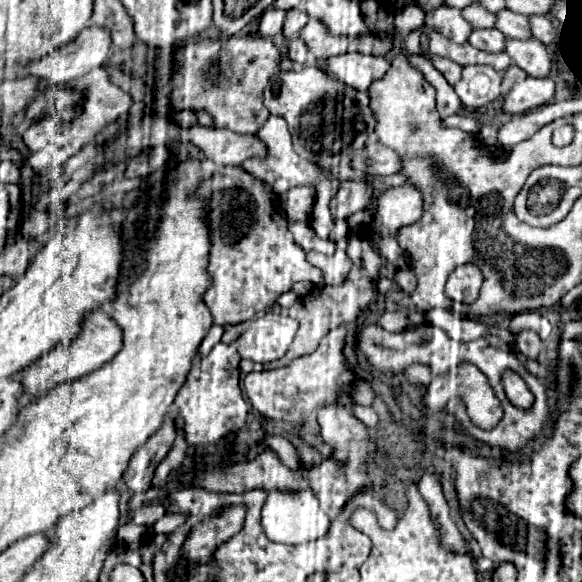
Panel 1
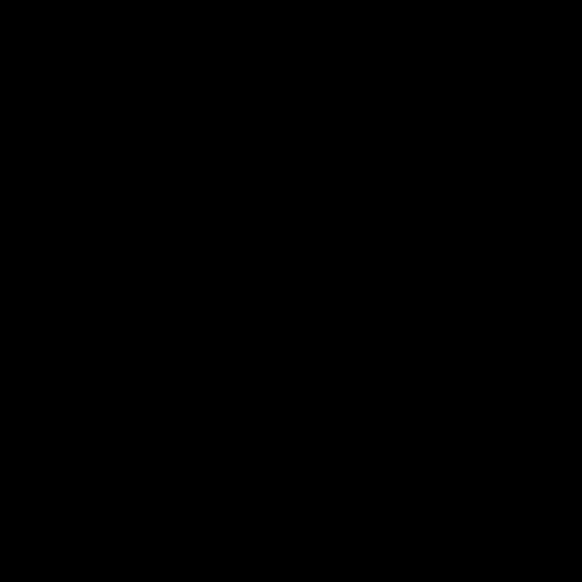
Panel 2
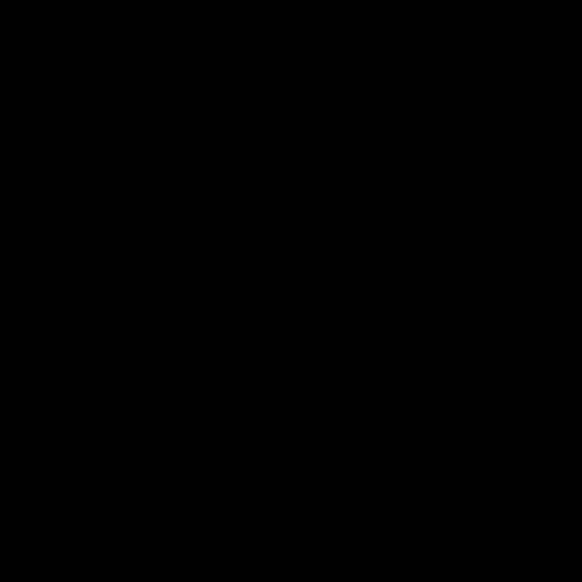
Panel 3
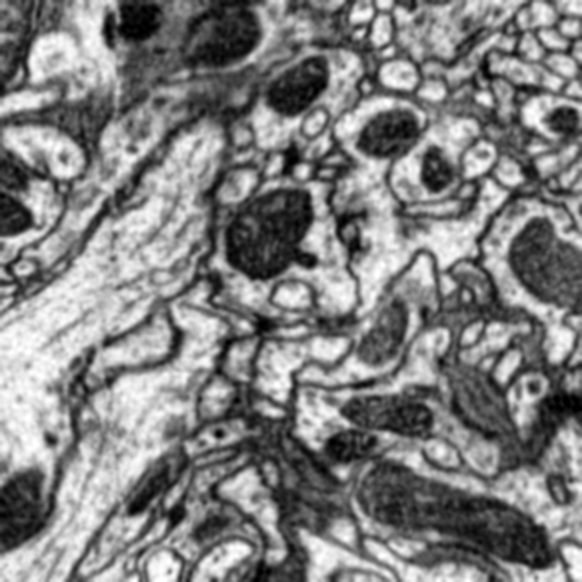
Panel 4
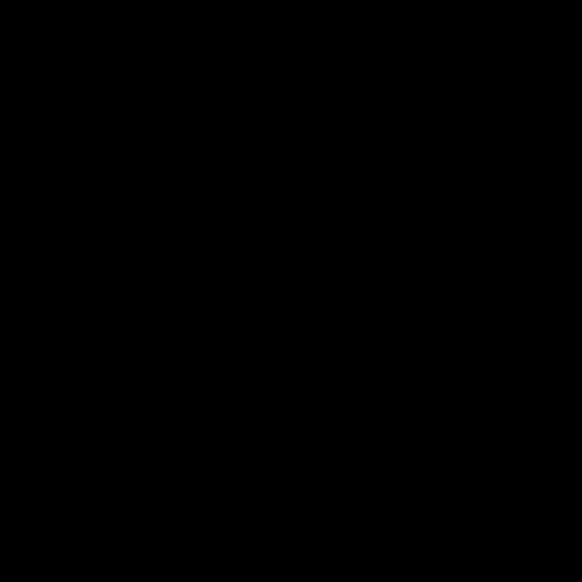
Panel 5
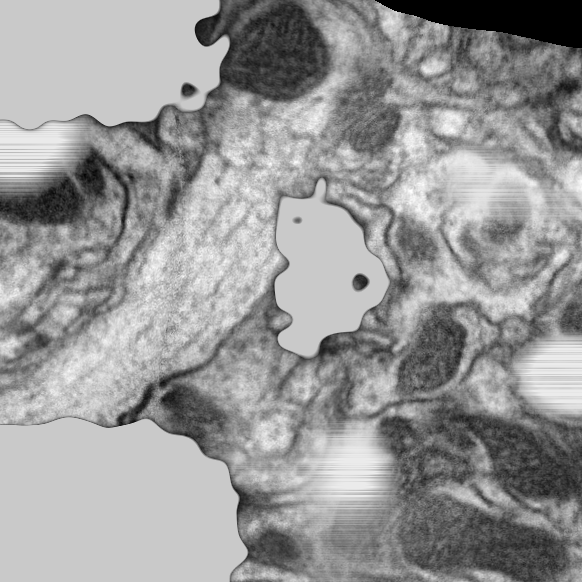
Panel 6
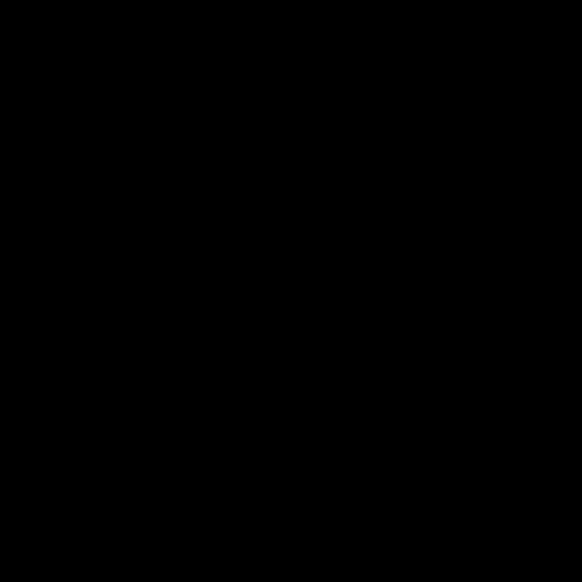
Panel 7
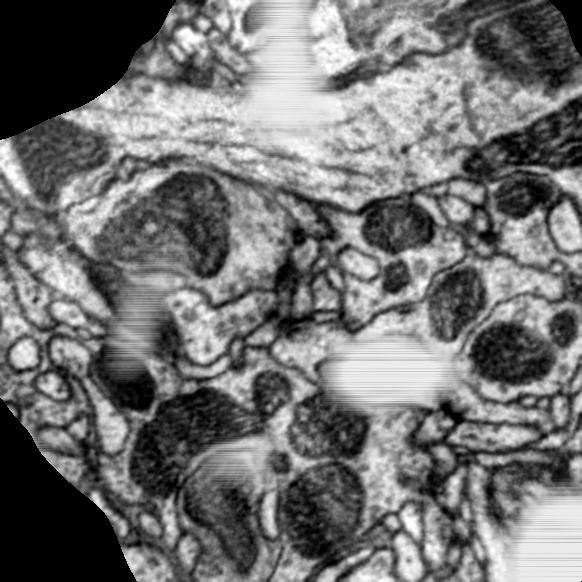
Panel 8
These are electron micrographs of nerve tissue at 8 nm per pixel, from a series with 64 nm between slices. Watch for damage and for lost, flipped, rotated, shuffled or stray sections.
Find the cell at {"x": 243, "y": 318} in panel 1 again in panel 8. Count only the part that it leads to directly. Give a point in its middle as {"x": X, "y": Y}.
{"x": 410, "y": 250}

